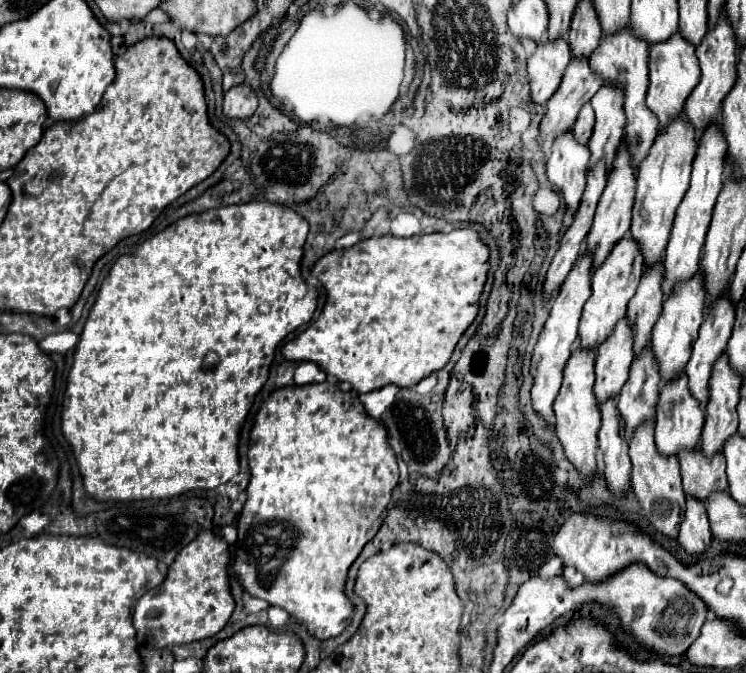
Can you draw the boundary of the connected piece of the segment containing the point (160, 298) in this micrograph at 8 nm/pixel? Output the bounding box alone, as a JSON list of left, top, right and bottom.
[61,202,317,502]

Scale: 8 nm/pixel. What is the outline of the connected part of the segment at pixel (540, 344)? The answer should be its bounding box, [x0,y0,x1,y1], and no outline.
[531,252,591,430]

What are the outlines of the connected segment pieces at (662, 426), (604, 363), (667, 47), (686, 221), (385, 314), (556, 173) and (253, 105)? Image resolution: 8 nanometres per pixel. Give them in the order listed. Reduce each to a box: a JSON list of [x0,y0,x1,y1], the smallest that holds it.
[[655,374,705,456],[595,318,633,404],[647,34,699,134],[661,124,725,296],[281,228,489,392],[545,132,589,222],[223,86,257,120]]

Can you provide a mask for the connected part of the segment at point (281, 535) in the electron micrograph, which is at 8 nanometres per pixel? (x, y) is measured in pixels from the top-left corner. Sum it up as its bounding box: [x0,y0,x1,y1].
[231,382,399,640]

